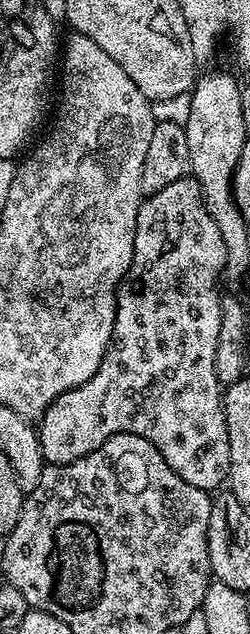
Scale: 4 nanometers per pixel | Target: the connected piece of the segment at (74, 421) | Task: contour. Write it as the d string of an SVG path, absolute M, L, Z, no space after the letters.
M195 178L173 180L173 184L165 184L161 192L146 195L140 201L133 236L133 260L115 291L111 343L97 372L93 372L85 384L57 396L38 419L44 463L69 464L101 448L114 434L136 434L149 440L149 444L165 456L165 464L169 464L181 480L189 480L193 488L215 492L222 487L219 485L227 482L231 463L229 432L223 415L223 395L213 368L224 308L224 303L219 302L219 282L225 263L225 242L203 204L203 193Z

